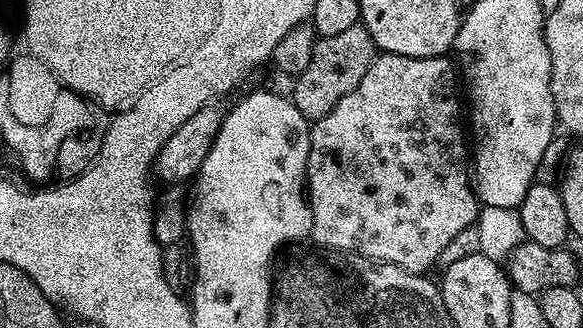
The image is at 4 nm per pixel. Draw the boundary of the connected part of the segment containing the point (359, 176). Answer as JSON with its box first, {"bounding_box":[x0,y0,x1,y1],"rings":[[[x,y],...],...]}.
{"bounding_box":[305,52,479,274],"rings":[[[380,52],[375,62],[365,71],[365,79],[329,111],[321,120],[311,125],[311,146],[307,156],[307,180],[305,192],[311,206],[310,235],[317,245],[326,249],[343,249],[346,253],[362,253],[375,261],[388,261],[411,273],[426,274],[427,268],[466,231],[479,220],[479,198],[475,196],[472,178],[469,176],[469,145],[463,142],[465,125],[459,122],[459,93],[455,90],[457,65],[450,56],[410,57]]]}

